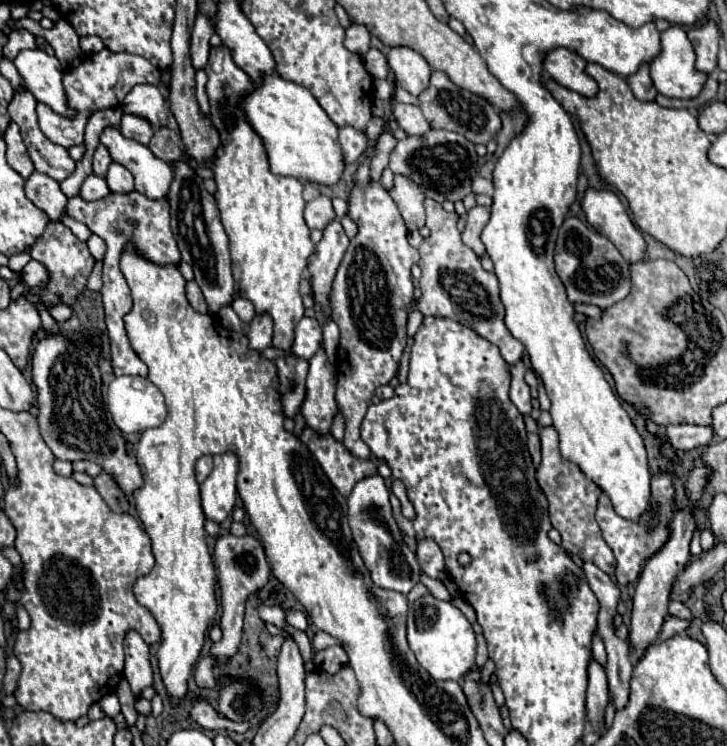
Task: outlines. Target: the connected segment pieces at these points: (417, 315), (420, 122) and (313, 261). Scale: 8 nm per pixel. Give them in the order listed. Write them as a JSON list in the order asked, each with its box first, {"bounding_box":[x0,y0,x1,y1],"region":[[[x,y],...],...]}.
[{"bounding_box":[407,311,423,337],"region":[[[413,311],[409,314],[407,321],[407,336],[413,337],[422,323],[423,315],[419,311]]]},{"bounding_box":[392,103,430,135],"region":[[[396,103],[392,107],[396,121],[400,125],[400,129],[404,129],[408,135],[424,135],[426,131],[430,131],[430,123],[424,119],[420,107],[416,105],[406,105],[406,103]]]},{"bounding_box":[308,219,350,317],"region":[[[336,219],[324,229],[324,237],[320,239],[316,251],[308,259],[308,279],[310,279],[312,295],[316,305],[320,305],[326,317],[332,315],[332,305],[330,305],[332,281],[344,257],[344,251],[348,249],[348,243],[350,239],[346,237],[340,221]]]}]

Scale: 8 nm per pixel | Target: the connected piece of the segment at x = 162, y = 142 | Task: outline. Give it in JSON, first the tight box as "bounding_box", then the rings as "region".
{"bounding_box":[148,127,182,163],"region":[[[160,127],[150,139],[148,147],[152,147],[152,153],[158,159],[164,159],[166,163],[174,163],[182,157],[182,143],[172,127]]]}

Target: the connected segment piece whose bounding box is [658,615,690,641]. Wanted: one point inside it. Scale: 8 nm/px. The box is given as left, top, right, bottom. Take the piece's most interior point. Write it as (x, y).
(672, 625)

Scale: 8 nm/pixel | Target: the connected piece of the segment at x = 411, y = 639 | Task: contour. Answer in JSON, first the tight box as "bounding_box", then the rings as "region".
{"bounding_box":[408,595,476,679],"region":[[[432,595],[416,599],[408,609],[408,643],[414,651],[418,663],[430,673],[432,679],[462,679],[474,665],[476,639],[472,625],[448,601],[440,601]]]}

